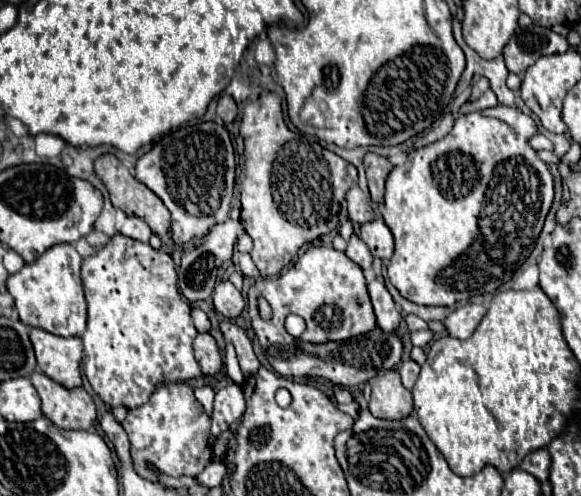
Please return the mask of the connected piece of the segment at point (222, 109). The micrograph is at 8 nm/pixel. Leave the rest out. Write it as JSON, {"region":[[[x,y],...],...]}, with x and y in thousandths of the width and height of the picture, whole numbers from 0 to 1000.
{"region":[[[386,188],[386,192],[379,196],[379,204],[375,204],[375,232],[379,232],[389,248],[403,244],[406,232],[410,232],[410,216],[406,216],[403,200],[399,200],[396,192],[389,192],[389,188]]]}

